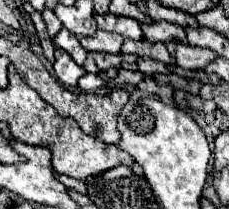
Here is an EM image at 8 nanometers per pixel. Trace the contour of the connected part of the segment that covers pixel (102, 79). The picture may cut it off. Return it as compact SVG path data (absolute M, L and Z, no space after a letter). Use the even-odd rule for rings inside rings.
M112 68L102 73L102 75L94 75L94 73L86 73L84 77L80 77L78 81L78 87L82 91L96 91L100 87L106 85L108 79L114 79L118 75L119 68Z

